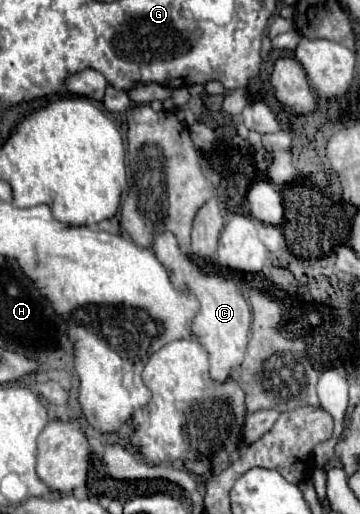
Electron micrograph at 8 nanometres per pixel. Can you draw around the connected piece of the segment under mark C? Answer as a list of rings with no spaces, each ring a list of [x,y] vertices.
[[[169,229],[153,233],[153,249],[155,249],[155,255],[159,255],[159,261],[165,267],[171,267],[175,283],[187,283],[191,287],[191,291],[197,295],[201,309],[199,309],[199,315],[193,319],[191,329],[195,331],[195,335],[199,337],[199,341],[203,343],[203,347],[209,353],[211,377],[215,381],[227,379],[231,375],[231,371],[237,365],[241,365],[243,353],[247,347],[247,339],[249,339],[247,335],[249,335],[249,327],[251,327],[251,311],[249,311],[247,301],[243,299],[243,295],[233,279],[227,279],[225,275],[203,273],[199,269],[199,265],[191,259],[191,255],[181,249],[181,245],[177,243],[177,237]]]

